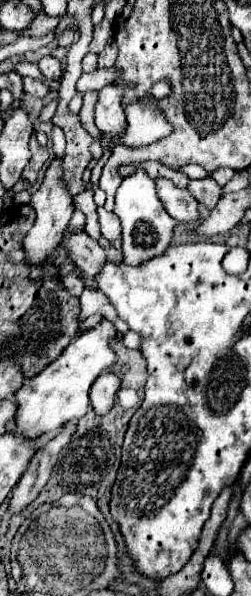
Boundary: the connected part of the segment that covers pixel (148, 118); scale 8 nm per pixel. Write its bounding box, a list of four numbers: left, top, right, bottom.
[101,100,173,152]

